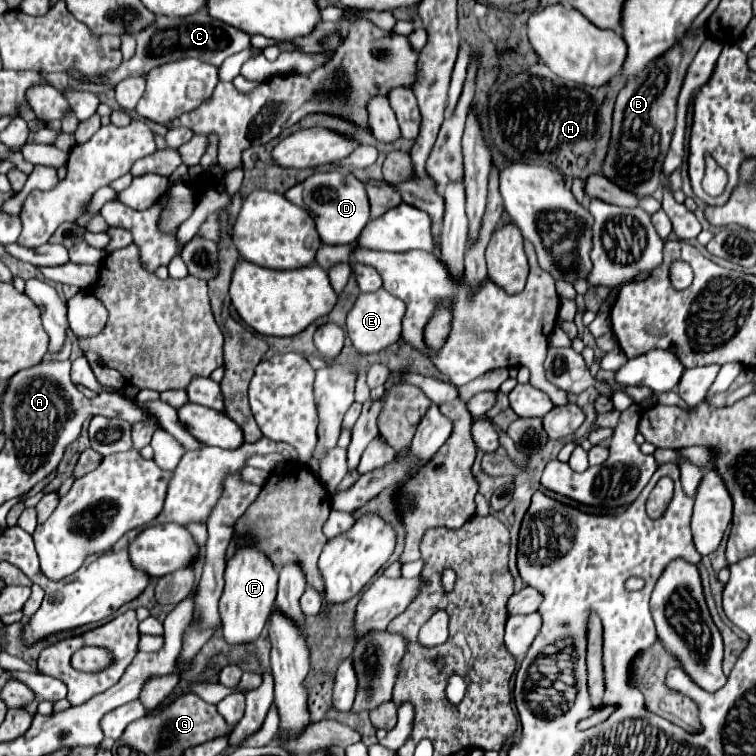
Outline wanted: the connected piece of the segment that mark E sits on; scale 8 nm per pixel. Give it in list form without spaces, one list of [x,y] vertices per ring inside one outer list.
[[[380,289],[374,293],[360,293],[354,301],[352,311],[348,313],[346,325],[348,325],[348,337],[356,351],[360,353],[380,353],[394,345],[400,339],[400,323],[404,319],[404,303],[390,295],[388,291]]]

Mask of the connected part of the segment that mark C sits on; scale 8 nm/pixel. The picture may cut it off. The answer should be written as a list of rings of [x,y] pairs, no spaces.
[[[198,11],[196,15],[188,15],[184,19],[164,19],[156,17],[156,23],[152,27],[148,27],[148,31],[138,35],[138,47],[136,47],[136,55],[130,61],[124,61],[122,67],[118,67],[116,71],[112,71],[112,75],[100,75],[100,77],[88,77],[96,83],[118,83],[126,77],[136,77],[136,75],[146,75],[152,67],[164,65],[168,61],[176,61],[182,57],[196,57],[202,59],[206,63],[212,63],[216,67],[222,65],[222,61],[242,49],[250,47],[250,35],[220,23],[218,19],[210,17],[208,11]]]

